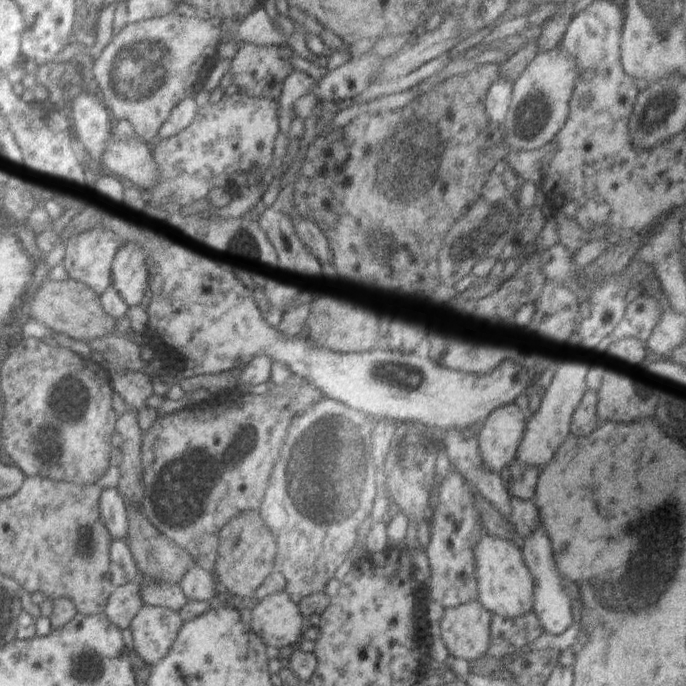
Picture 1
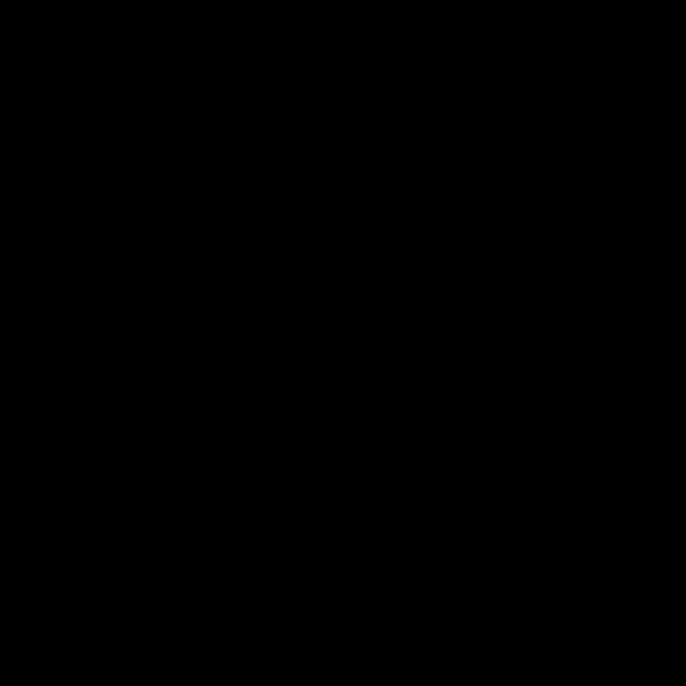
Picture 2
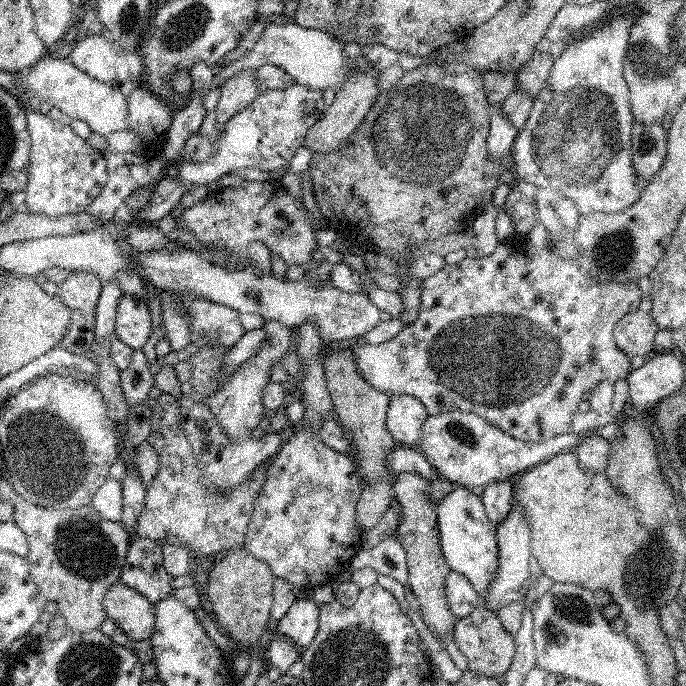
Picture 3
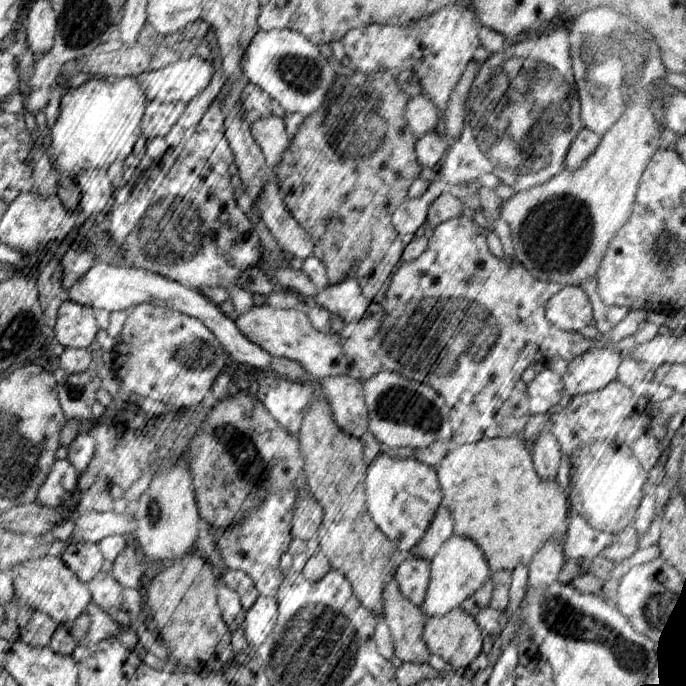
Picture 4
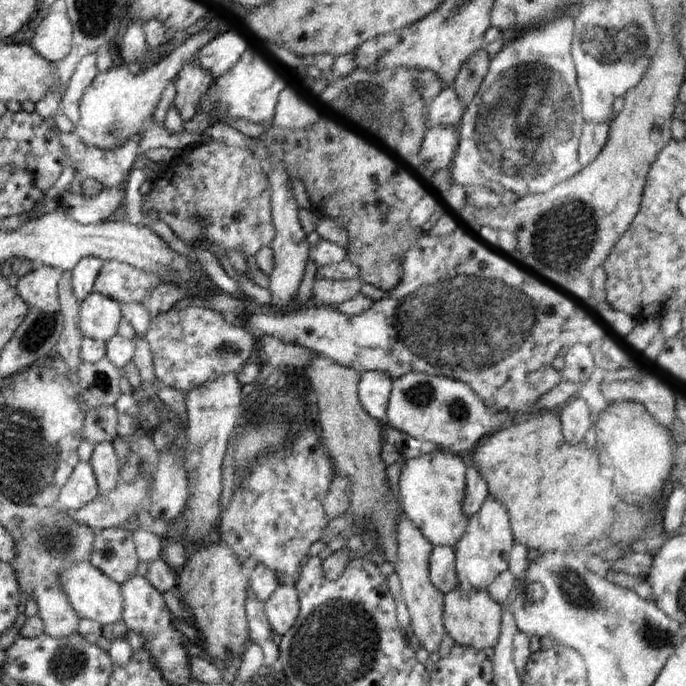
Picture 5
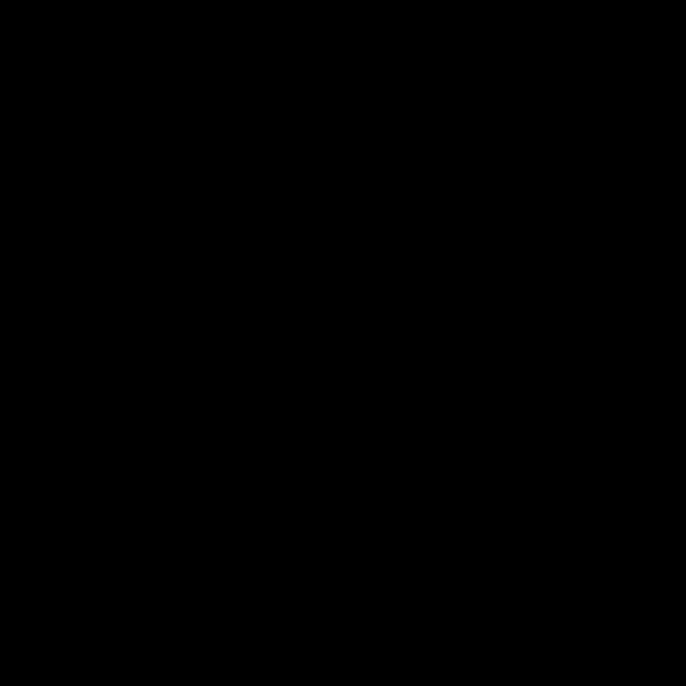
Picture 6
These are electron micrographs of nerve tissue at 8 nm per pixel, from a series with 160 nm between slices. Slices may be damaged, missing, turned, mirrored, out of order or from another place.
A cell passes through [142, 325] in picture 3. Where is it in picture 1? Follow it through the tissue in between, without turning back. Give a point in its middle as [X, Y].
[130, 279]

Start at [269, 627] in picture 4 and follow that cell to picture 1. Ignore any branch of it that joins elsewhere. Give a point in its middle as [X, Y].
[276, 620]

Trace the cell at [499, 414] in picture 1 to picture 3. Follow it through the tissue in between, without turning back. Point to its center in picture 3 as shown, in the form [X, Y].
[498, 499]

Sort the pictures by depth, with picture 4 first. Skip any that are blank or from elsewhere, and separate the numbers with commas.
4, 5, 3, 1

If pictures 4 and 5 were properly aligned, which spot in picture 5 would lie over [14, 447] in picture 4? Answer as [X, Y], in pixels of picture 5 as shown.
[38, 445]

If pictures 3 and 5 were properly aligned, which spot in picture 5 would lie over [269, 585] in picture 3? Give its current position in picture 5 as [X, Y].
[244, 568]

